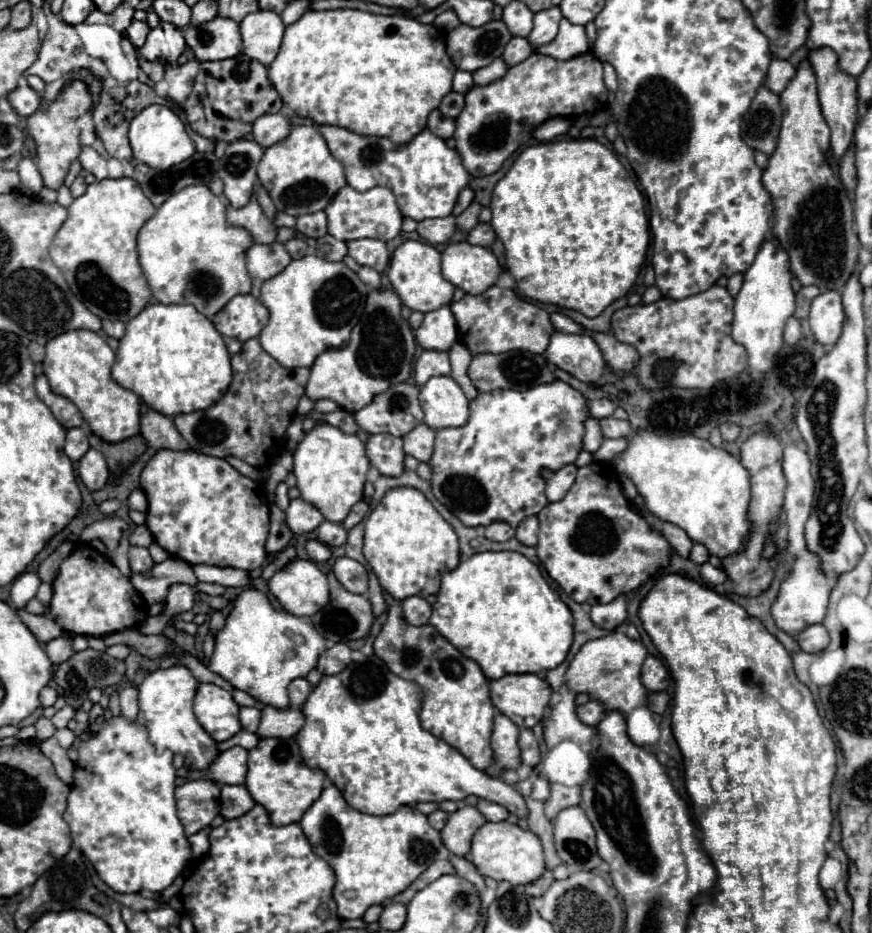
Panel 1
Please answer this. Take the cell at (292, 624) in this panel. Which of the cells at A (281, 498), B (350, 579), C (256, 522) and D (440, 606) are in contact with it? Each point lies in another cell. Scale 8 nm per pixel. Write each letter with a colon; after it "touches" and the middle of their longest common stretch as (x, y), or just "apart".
A: apart
B: apart
C: apart
D: apart

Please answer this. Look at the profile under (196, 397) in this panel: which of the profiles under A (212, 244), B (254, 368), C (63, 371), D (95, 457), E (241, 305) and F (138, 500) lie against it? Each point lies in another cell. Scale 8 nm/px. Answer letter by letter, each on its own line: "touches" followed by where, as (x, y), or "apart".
A: touches (190, 305)
B: touches (218, 400)
C: touches (120, 384)
D: apart
E: touches (217, 329)
F: apart

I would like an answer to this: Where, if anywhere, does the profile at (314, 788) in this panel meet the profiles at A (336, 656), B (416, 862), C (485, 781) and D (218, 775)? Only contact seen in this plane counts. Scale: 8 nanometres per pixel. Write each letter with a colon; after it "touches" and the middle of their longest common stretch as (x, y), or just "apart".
A: apart
B: touches (312, 802)
C: touches (308, 764)
D: touches (246, 767)

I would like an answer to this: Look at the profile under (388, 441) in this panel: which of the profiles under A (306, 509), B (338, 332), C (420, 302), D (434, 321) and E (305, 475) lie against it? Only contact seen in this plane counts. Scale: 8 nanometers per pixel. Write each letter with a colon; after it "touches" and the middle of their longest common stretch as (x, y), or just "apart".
A: apart
B: apart
C: apart
D: apart
E: touches (366, 454)

